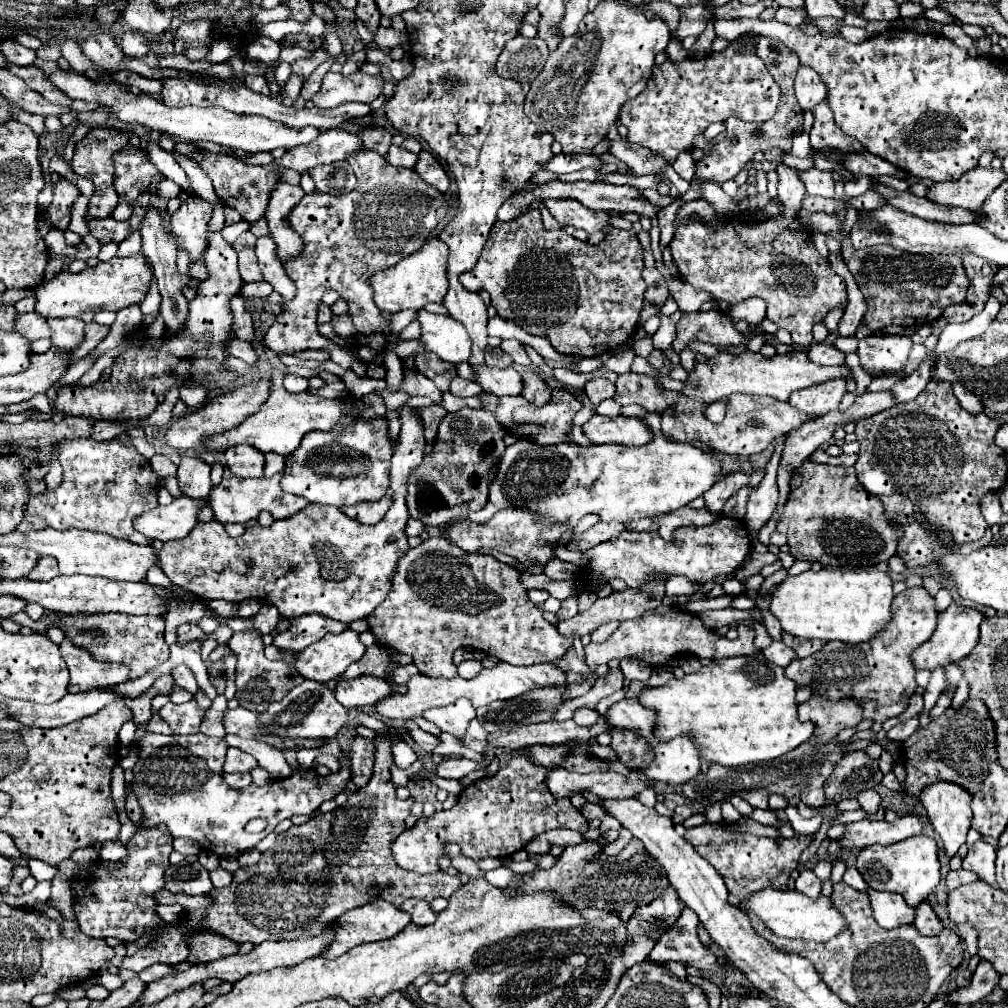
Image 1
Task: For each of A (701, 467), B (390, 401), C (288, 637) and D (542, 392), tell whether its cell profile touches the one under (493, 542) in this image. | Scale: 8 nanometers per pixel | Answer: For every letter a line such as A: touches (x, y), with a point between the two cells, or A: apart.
A: touches (525, 511)
B: apart
C: apart
D: apart

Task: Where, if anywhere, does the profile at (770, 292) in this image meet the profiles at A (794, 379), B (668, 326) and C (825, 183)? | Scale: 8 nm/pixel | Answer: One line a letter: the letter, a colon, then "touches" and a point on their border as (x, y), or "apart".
A: touches (799, 347)
B: apart
C: touches (801, 181)

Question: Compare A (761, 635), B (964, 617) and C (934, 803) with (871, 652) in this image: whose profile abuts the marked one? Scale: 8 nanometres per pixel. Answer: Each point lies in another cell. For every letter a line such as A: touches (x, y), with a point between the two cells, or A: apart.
A: apart
B: touches (922, 644)
C: apart

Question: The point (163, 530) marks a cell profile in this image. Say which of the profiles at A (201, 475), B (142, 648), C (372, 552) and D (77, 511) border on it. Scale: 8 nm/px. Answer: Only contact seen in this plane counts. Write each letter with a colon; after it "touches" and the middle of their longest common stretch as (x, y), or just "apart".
A: touches (194, 499)
B: apart
C: touches (183, 536)
D: touches (136, 529)

